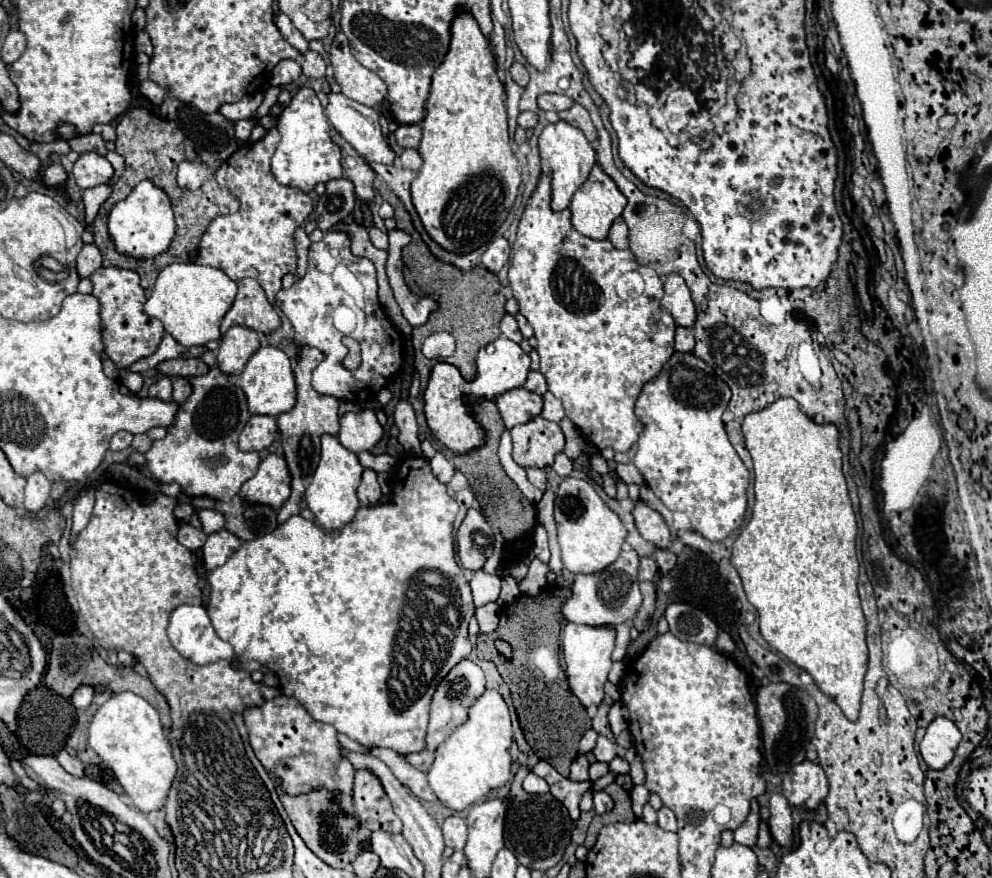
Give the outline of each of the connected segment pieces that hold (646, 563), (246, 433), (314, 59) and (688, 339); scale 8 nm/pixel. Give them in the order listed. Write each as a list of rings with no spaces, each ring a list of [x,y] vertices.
[[[640,558],[640,574],[638,574],[638,580],[652,580],[656,576],[656,562],[654,558]]]
[[[250,416],[248,424],[240,434],[242,450],[264,450],[274,442],[276,436],[276,420],[272,416]]]
[[[308,50],[302,56],[302,72],[308,78],[322,78],[324,76],[324,70],[326,70],[326,62],[324,62],[324,58],[318,52]]]
[[[678,326],[676,328],[676,334],[674,334],[674,340],[676,340],[676,350],[678,352],[692,352],[694,348],[694,334],[690,328],[682,328]]]

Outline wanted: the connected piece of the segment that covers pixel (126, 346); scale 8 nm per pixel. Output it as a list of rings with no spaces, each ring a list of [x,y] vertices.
[[[98,268],[90,276],[90,280],[94,284],[92,296],[96,296],[96,300],[100,302],[102,344],[108,358],[120,368],[128,368],[140,358],[152,356],[164,336],[164,326],[160,324],[160,320],[150,318],[144,312],[146,296],[144,296],[144,288],[140,286],[140,276],[124,268]]]

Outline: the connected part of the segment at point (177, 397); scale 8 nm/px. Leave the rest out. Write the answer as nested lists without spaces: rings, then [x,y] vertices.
[[[174,378],[174,380],[172,380],[172,384],[174,384],[172,398],[174,398],[174,402],[182,404],[182,402],[190,396],[190,392],[192,392],[190,382],[188,382],[188,378]]]

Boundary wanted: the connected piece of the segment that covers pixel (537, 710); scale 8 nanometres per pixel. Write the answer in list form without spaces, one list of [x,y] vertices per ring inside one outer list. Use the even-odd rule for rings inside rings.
[[[550,586],[546,590],[542,590],[536,598],[530,596],[520,596],[514,604],[502,608],[500,612],[500,626],[490,632],[490,634],[478,634],[478,646],[476,646],[476,654],[478,658],[490,660],[498,666],[500,676],[504,678],[504,682],[510,686],[512,690],[512,700],[520,718],[520,726],[526,734],[526,740],[530,744],[530,748],[538,754],[538,758],[550,762],[562,776],[568,776],[568,768],[572,764],[572,760],[578,756],[578,742],[582,738],[582,734],[586,732],[586,728],[590,728],[590,718],[586,720],[586,710],[584,706],[578,702],[578,698],[574,694],[570,694],[568,690],[568,682],[566,682],[566,674],[560,666],[560,606],[562,602],[570,596],[568,588],[560,588],[560,586]],[[496,640],[504,640],[512,646],[512,658],[506,660],[494,646]]]

